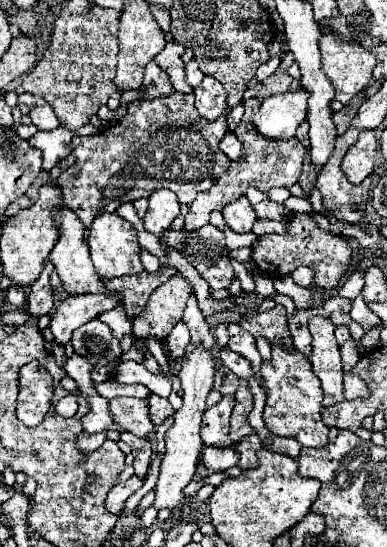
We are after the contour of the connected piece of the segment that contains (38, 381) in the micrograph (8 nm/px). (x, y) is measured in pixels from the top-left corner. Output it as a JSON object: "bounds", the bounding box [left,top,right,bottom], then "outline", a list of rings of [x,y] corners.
{"bounds":[17,361,53,427],"outline":[[[31,361],[19,371],[17,417],[21,423],[35,427],[43,421],[53,399],[53,377],[39,361]]]}

